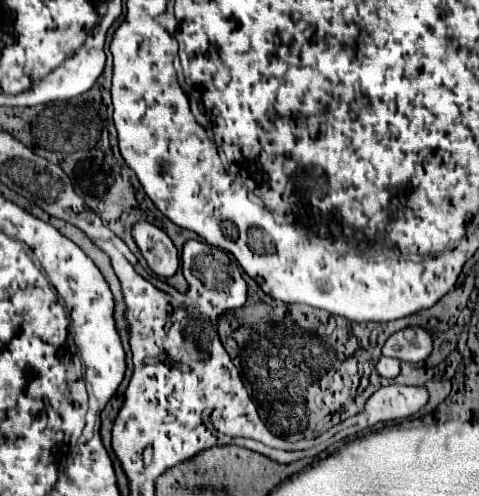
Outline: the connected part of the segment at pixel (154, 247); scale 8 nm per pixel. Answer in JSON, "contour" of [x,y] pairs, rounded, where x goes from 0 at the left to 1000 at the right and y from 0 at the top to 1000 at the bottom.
{"contour":[[[288,446],[276,458],[276,474],[280,474],[280,486],[292,498],[309,538],[326,554],[359,558],[372,546],[372,538],[376,538],[372,506],[363,498],[363,490],[355,486],[355,478],[338,462],[330,462],[317,450]]]}

